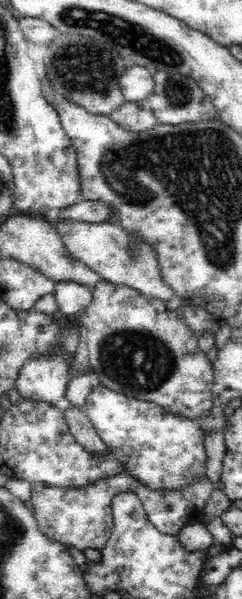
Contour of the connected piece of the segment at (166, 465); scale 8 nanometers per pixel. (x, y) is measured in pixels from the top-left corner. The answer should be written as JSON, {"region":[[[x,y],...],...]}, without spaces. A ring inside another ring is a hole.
{"region":[[[95,386],[87,396],[86,413],[108,451],[118,455],[125,473],[152,489],[179,489],[206,474],[206,450],[200,420],[163,409],[154,402]]]}

